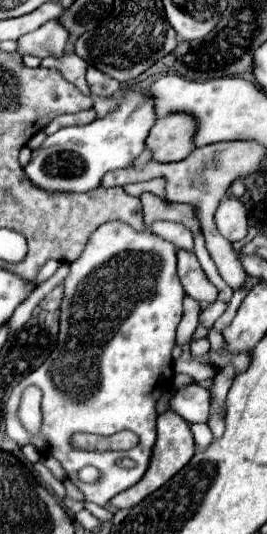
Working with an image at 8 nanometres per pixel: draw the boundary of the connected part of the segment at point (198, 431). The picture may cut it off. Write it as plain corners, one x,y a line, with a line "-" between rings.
191,424
191,432
193,432
193,438
195,438
195,446
201,448
201,450
207,448
213,442
213,434
211,434
207,424

